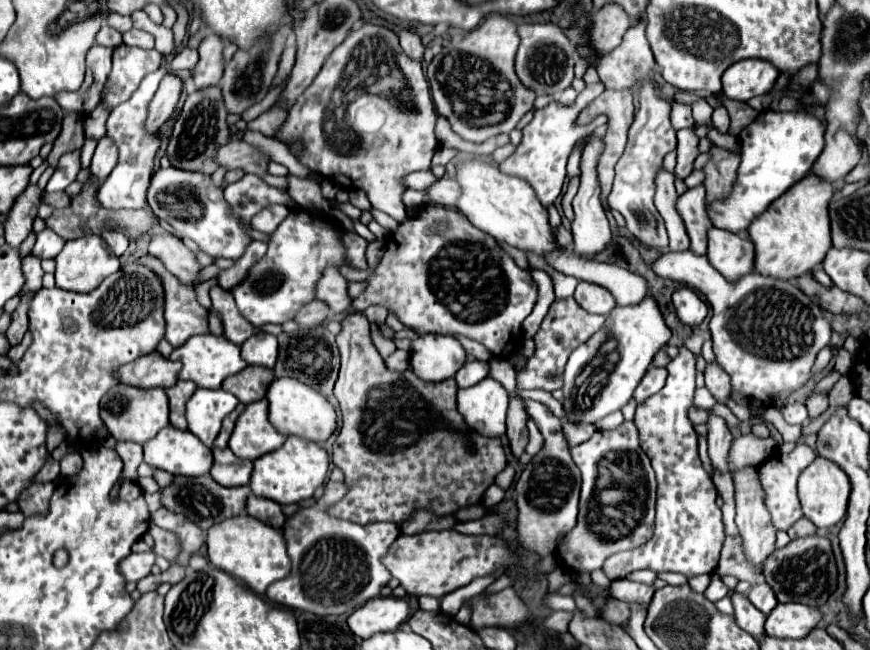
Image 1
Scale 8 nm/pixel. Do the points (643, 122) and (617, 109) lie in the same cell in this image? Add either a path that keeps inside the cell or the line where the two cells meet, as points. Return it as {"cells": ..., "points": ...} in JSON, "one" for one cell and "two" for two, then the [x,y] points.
{"cells":"two","points":[[609,194],[615,179],[616,163],[620,160],[626,148],[627,134],[635,117],[637,107],[635,89]]}

